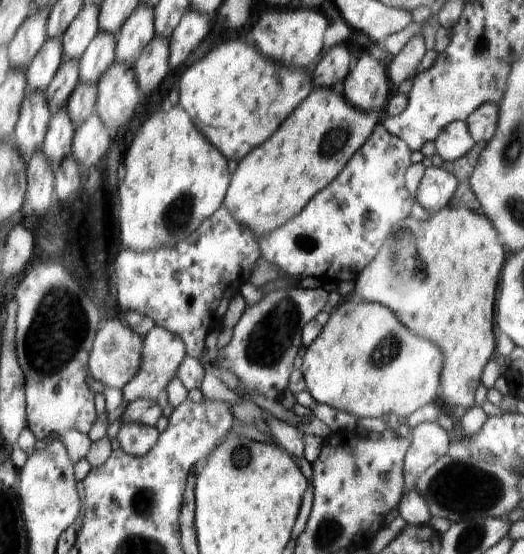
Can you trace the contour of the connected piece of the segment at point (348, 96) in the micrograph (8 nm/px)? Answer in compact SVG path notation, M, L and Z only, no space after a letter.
M368 50L358 57L355 69L347 73L344 81L345 101L361 111L379 113L385 109L389 95L389 77L381 61L377 61Z

